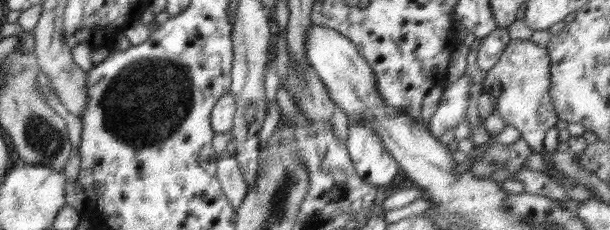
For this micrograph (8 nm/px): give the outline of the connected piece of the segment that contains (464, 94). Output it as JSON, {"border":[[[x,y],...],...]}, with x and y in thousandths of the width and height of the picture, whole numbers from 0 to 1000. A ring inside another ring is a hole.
{"border":[[[759,322],[728,378],[716,483],[697,539],[708,587],[720,596],[764,517],[770,378],[774,378],[774,335],[766,322]]]}

